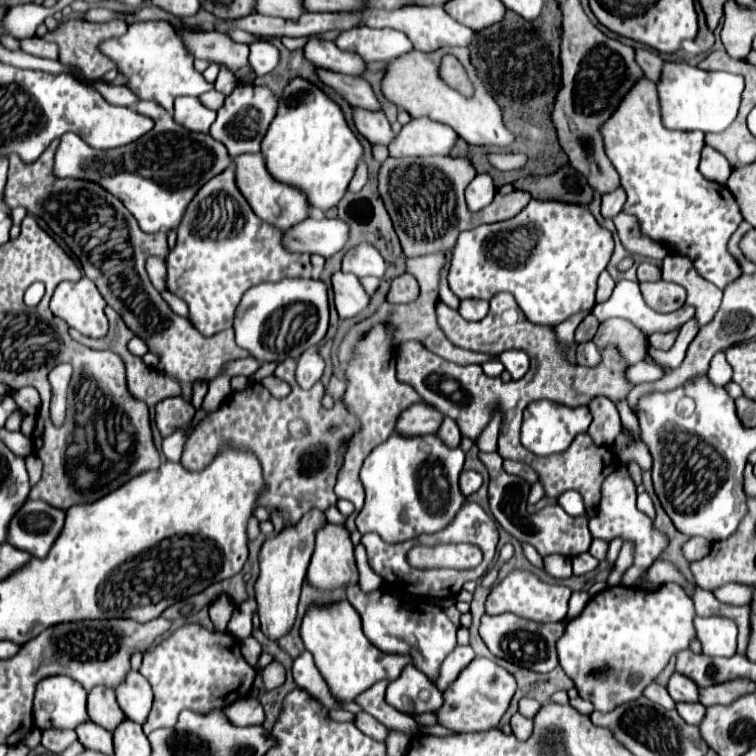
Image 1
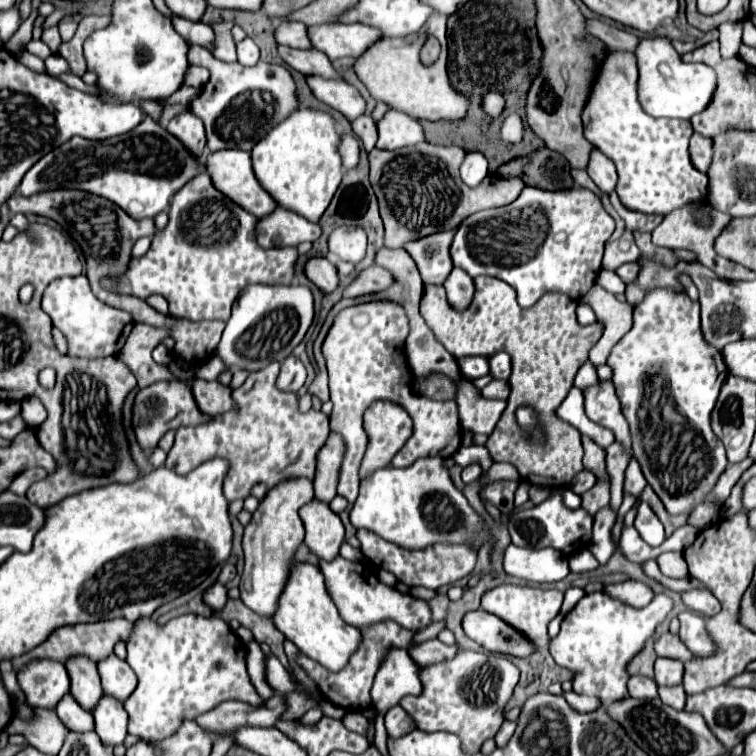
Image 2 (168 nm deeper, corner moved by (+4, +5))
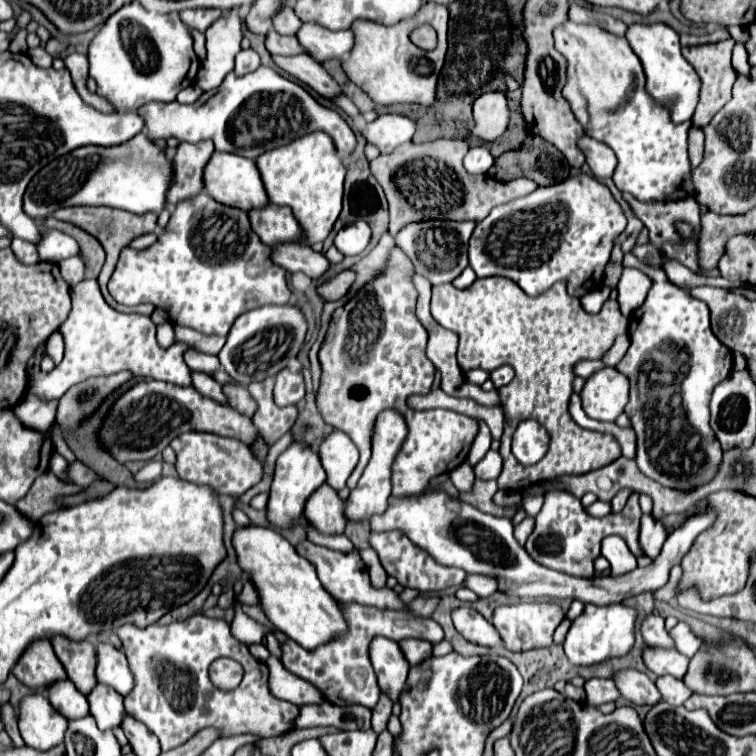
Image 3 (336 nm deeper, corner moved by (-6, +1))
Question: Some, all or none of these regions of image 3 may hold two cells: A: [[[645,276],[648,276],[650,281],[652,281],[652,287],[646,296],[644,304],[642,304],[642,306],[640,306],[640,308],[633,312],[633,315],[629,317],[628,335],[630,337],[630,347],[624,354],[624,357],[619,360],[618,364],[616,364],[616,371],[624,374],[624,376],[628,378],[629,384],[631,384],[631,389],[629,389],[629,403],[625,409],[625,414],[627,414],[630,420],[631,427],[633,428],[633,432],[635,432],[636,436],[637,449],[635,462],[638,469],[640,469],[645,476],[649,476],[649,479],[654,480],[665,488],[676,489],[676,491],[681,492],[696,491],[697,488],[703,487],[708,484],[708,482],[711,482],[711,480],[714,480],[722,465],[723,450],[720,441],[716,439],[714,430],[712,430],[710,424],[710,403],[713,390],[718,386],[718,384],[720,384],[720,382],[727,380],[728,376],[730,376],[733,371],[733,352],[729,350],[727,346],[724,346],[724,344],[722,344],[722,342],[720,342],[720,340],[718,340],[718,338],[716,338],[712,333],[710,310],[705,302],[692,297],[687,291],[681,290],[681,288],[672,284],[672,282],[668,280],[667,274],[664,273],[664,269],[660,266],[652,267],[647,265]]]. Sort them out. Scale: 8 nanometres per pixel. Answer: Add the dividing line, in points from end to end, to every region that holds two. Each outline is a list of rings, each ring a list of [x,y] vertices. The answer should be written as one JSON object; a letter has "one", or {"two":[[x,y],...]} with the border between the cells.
{"A":"one"}

